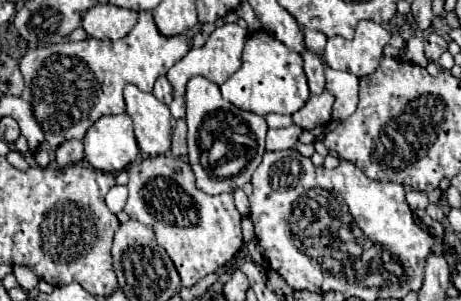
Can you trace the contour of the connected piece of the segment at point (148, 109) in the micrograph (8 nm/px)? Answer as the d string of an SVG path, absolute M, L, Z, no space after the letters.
M135 85L125 87L125 103L127 113L133 119L139 149L153 157L167 153L171 149L171 135L175 127L169 107Z

